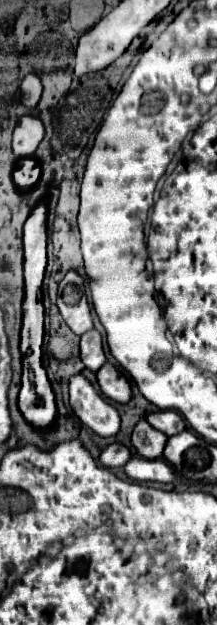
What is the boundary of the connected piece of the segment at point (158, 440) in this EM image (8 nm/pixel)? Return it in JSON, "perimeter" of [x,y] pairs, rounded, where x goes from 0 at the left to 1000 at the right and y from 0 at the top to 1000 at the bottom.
{"perimeter":[[[645,674],[608,690],[608,715],[645,731],[673,734],[728,734],[747,731],[747,718],[765,709],[765,696],[700,686],[673,674]]]}

